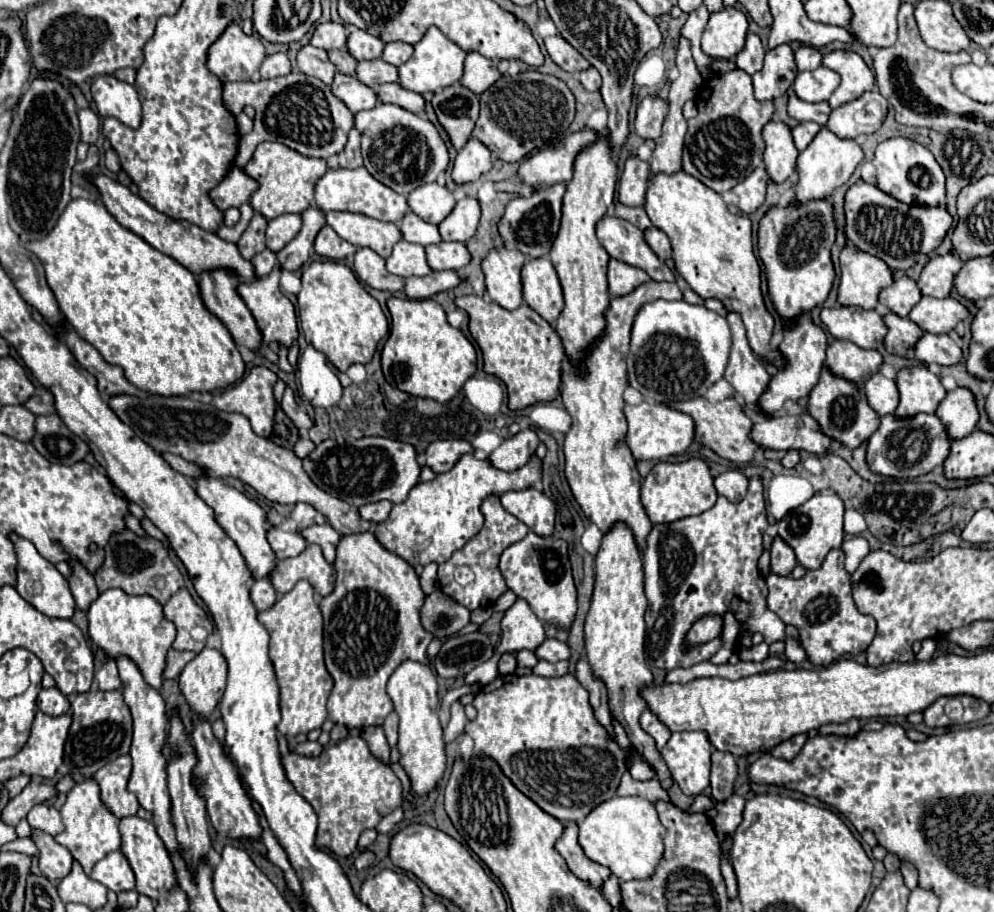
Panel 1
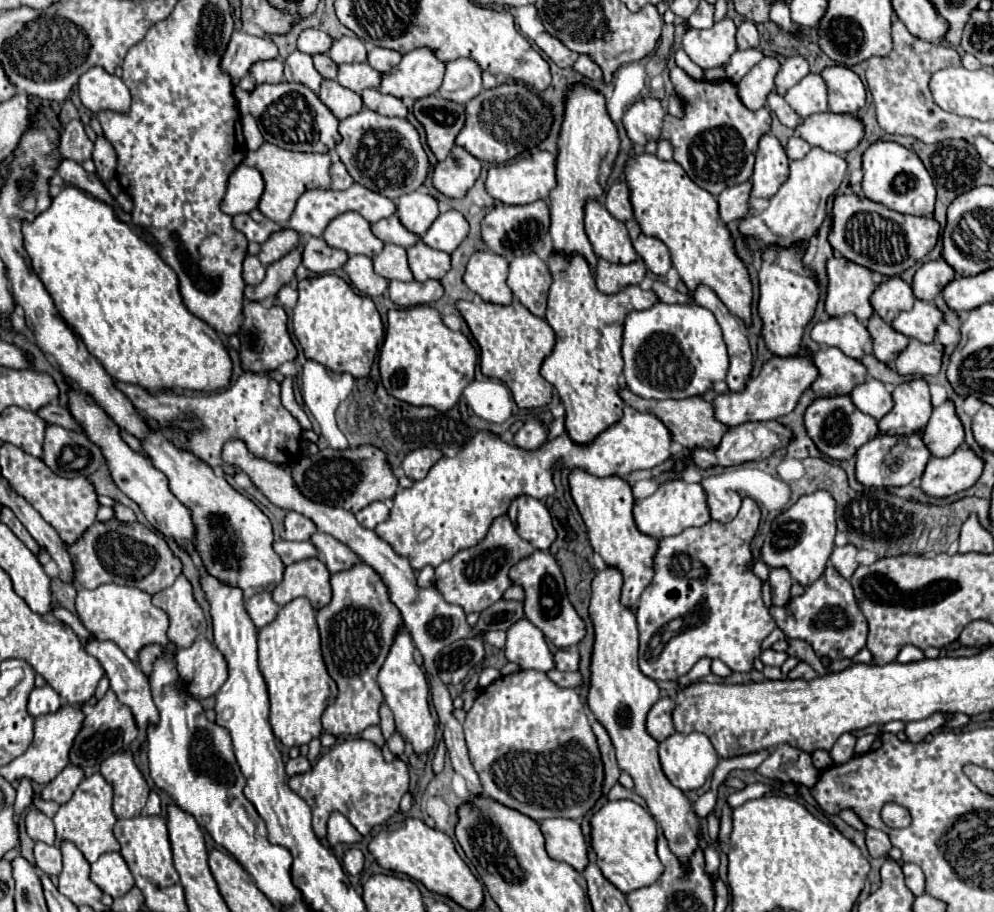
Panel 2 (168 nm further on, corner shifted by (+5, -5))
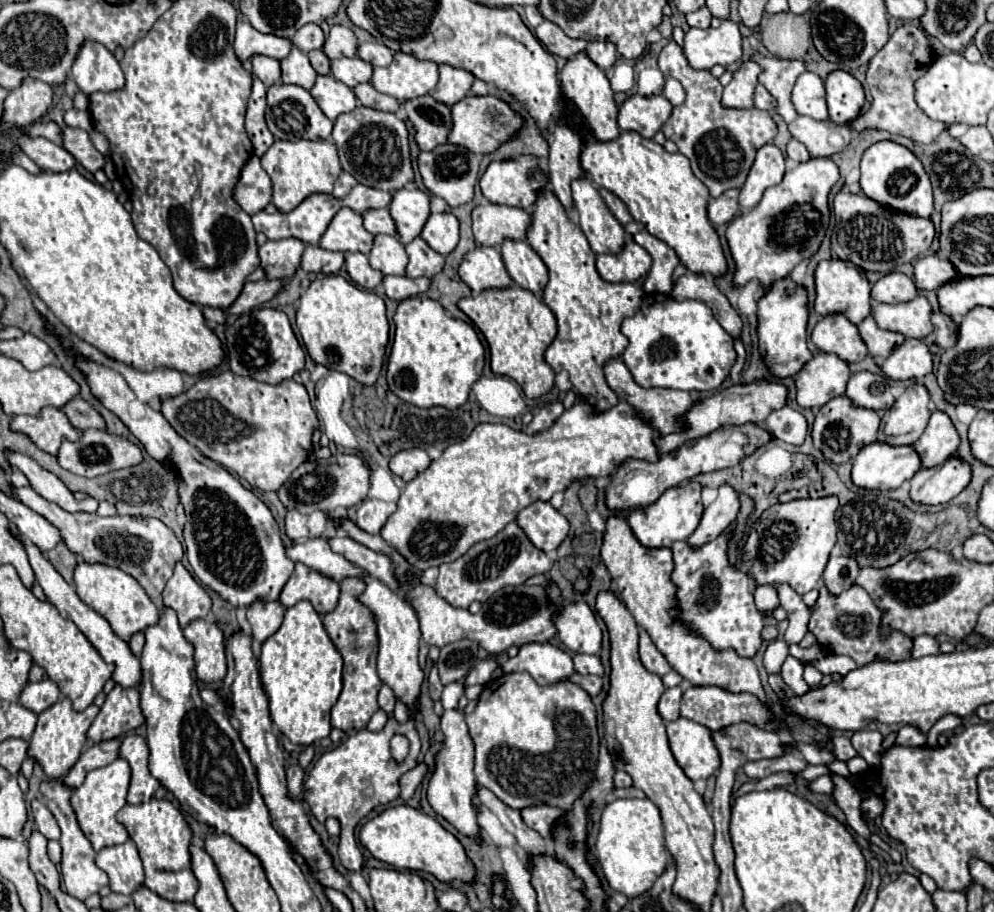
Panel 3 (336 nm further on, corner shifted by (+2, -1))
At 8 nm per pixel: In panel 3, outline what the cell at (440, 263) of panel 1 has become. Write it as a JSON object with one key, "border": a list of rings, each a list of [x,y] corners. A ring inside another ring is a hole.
{"border":[[[421,237],[413,239],[409,245],[405,245],[405,251],[409,255],[409,263],[407,263],[407,277],[433,277],[437,275],[443,265],[445,265],[445,257],[441,257],[439,253],[433,253],[433,249],[429,249],[429,245],[425,245],[425,241],[421,241]]]}

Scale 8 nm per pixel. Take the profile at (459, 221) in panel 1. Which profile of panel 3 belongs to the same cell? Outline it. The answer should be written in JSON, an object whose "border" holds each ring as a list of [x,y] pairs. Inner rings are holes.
{"border":[[[453,213],[431,215],[421,231],[421,239],[437,253],[449,255],[459,241],[459,221]]]}

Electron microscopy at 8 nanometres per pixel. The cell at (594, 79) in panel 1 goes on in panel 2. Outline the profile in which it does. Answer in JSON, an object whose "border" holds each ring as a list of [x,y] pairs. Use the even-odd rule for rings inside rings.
{"border":[[[580,55],[580,57],[578,57],[578,61],[574,63],[574,69],[576,69],[584,79],[602,81],[602,71],[600,71],[598,65],[594,65],[594,61],[590,61],[590,57],[586,57],[586,55]]]}

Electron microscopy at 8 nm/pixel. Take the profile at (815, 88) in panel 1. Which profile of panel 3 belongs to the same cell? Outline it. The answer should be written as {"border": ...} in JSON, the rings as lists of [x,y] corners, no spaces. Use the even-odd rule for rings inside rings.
{"border":[[[805,71],[793,87],[793,105],[795,111],[801,115],[813,117],[817,121],[829,119],[825,103],[825,87],[821,77],[817,77],[811,71]]]}

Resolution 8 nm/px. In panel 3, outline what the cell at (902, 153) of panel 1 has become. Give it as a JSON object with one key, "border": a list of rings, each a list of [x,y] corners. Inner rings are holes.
{"border":[[[879,141],[871,145],[863,157],[861,157],[861,191],[881,203],[889,205],[901,213],[915,215],[915,217],[929,217],[933,211],[933,191],[931,181],[917,157],[909,153],[903,145],[897,145],[893,141]]]}

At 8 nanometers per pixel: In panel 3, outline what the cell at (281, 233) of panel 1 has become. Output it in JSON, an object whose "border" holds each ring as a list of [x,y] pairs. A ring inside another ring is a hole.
{"border":[[[293,237],[267,241],[263,247],[259,247],[261,267],[265,271],[265,277],[289,281],[297,273],[303,249],[305,245]]]}

